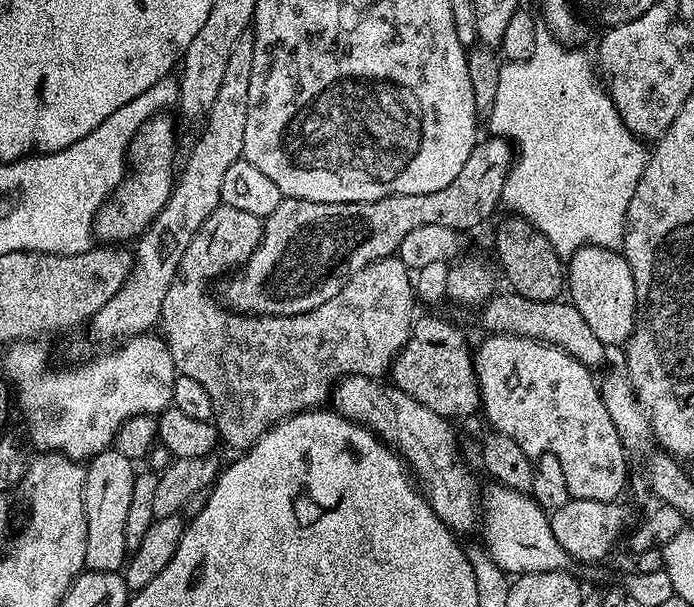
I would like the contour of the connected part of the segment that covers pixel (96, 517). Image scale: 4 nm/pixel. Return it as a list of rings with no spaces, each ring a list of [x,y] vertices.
[[[115,447],[105,448],[87,461],[84,473],[84,513],[86,514],[86,558],[85,569],[89,572],[120,572],[130,549],[126,542],[126,514],[130,511],[130,501],[134,498],[134,478],[138,468],[126,454],[118,454]]]

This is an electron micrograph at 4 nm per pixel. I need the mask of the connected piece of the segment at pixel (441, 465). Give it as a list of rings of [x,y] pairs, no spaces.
[[[341,376],[330,392],[330,404],[348,420],[355,420],[379,436],[389,448],[406,461],[428,505],[447,528],[457,534],[477,531],[482,520],[482,487],[466,461],[460,457],[453,421],[434,414],[410,394],[384,378],[375,376]]]

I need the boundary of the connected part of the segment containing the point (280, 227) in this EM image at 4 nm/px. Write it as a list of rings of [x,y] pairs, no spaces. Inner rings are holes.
[[[503,138],[487,139],[481,139],[477,143],[476,149],[470,154],[470,158],[466,158],[466,166],[462,166],[458,178],[454,178],[454,182],[450,182],[450,186],[442,186],[442,190],[434,190],[434,194],[394,194],[386,198],[367,200],[361,204],[323,204],[322,202],[310,202],[309,200],[281,199],[278,210],[274,210],[274,214],[270,214],[264,220],[264,233],[254,250],[254,254],[250,254],[250,258],[245,264],[240,265],[239,268],[219,281],[218,300],[220,304],[236,313],[248,313],[251,316],[298,315],[309,312],[318,306],[322,306],[322,302],[330,302],[330,298],[334,298],[334,294],[338,294],[338,290],[342,290],[342,286],[346,286],[346,282],[350,282],[350,278],[354,278],[354,274],[358,274],[358,270],[370,266],[370,262],[378,262],[387,256],[397,255],[400,251],[402,238],[406,238],[406,234],[410,234],[410,230],[418,230],[418,226],[450,226],[455,228],[457,232],[464,234],[467,233],[467,228],[476,228],[479,224],[486,223],[491,218],[496,204],[498,208],[501,203],[500,195],[504,189],[506,178],[512,169],[514,159],[514,148],[509,141]]]

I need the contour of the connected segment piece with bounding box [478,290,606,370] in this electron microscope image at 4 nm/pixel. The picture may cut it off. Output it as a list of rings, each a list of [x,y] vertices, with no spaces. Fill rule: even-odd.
[[[500,290],[492,296],[479,309],[480,324],[488,334],[511,334],[513,336],[525,336],[531,340],[543,340],[546,344],[553,344],[570,354],[578,362],[586,367],[596,370],[604,360],[606,345],[600,341],[590,330],[586,318],[578,314],[578,310],[572,303],[563,299],[548,301],[531,301],[513,290]]]

